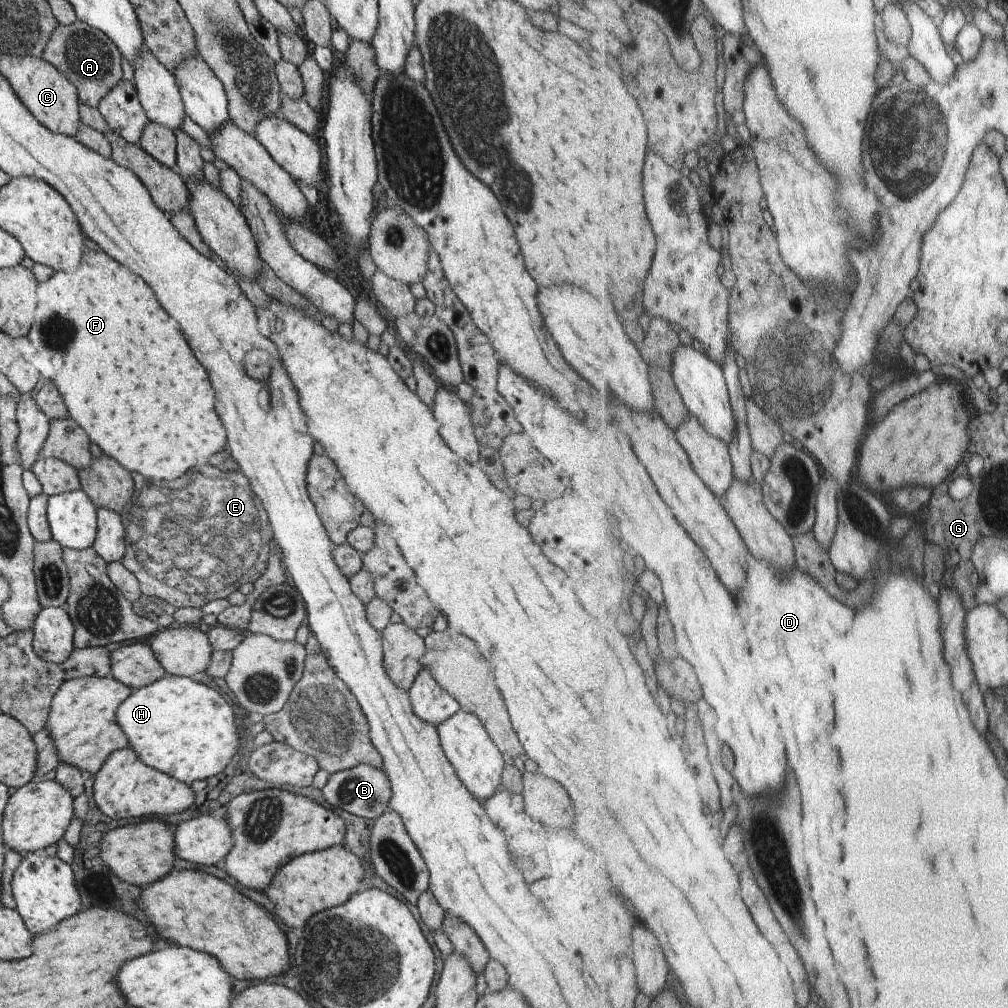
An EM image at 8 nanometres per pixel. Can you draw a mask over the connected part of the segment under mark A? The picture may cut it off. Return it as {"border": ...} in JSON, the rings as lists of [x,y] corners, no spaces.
{"border":[[[78,19],[69,25],[58,24],[50,38],[43,59],[76,87],[81,104],[98,108],[100,100],[122,79],[122,55],[116,44],[97,28]]]}

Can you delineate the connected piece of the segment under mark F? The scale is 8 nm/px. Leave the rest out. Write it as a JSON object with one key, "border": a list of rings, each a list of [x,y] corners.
{"border":[[[84,252],[83,259],[80,260],[80,268],[74,272],[55,272],[52,278],[46,282],[39,282],[36,287],[36,298],[38,304],[34,311],[34,322],[27,336],[38,354],[50,354],[48,362],[48,376],[58,376],[54,384],[60,390],[60,396],[64,400],[64,406],[68,408],[69,417],[75,420],[88,434],[92,443],[96,444],[104,454],[116,460],[129,472],[140,472],[148,479],[169,480],[177,482],[185,479],[187,471],[194,470],[196,467],[207,466],[208,458],[216,452],[220,452],[226,446],[226,428],[222,420],[214,412],[214,390],[208,382],[208,374],[202,368],[202,364],[196,360],[194,352],[186,344],[184,336],[180,334],[178,322],[172,320],[156,302],[154,291],[146,286],[142,278],[136,276],[136,272],[128,270],[120,262],[110,258],[108,254],[102,252]]]}

